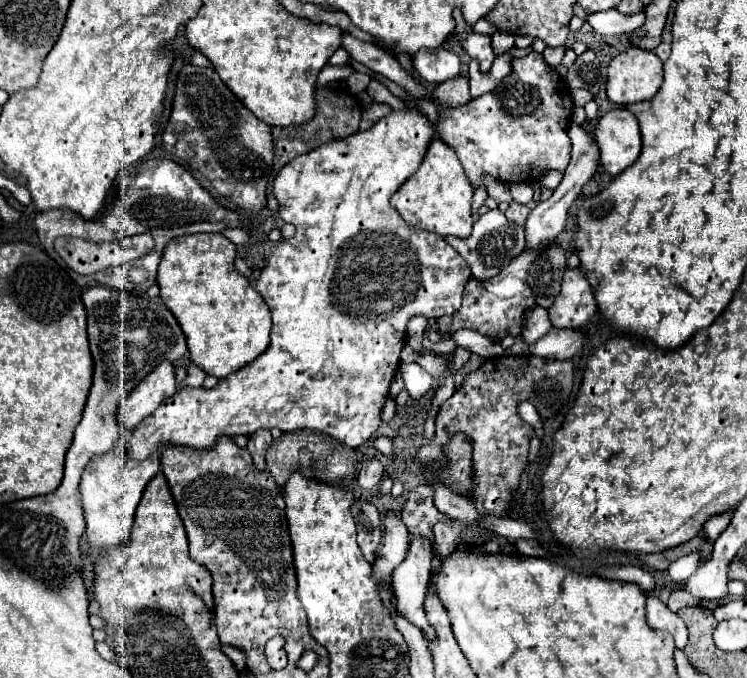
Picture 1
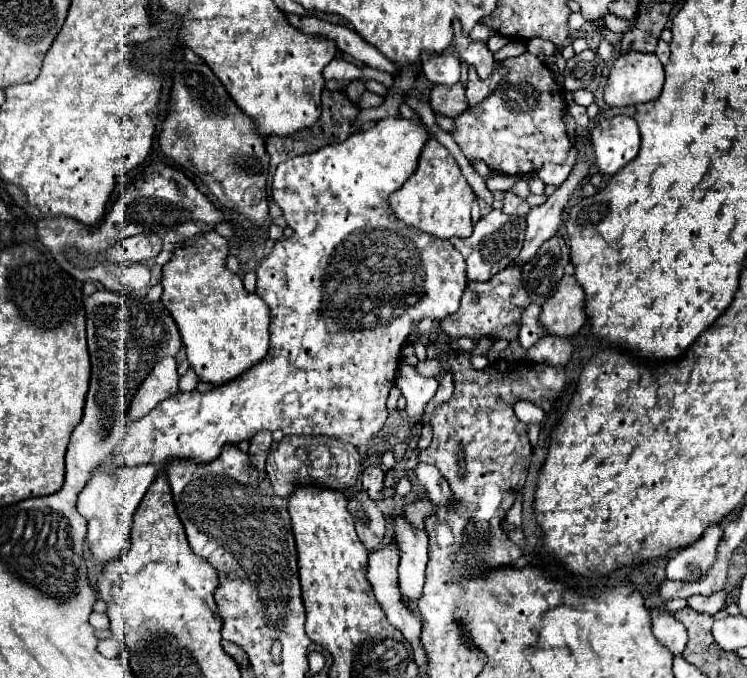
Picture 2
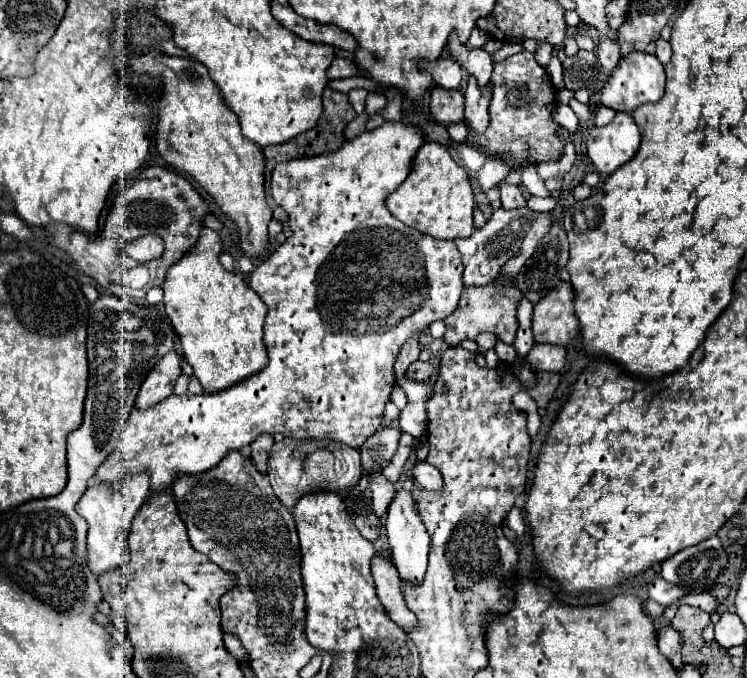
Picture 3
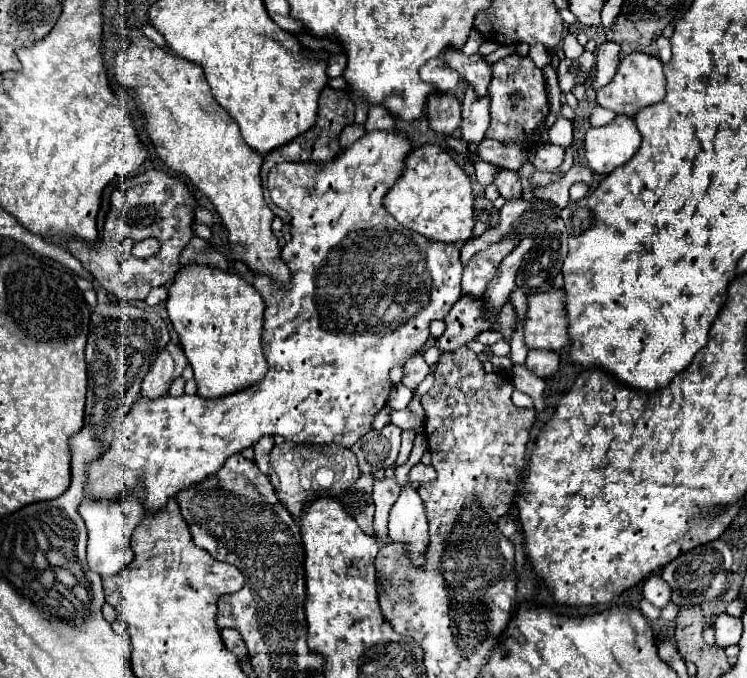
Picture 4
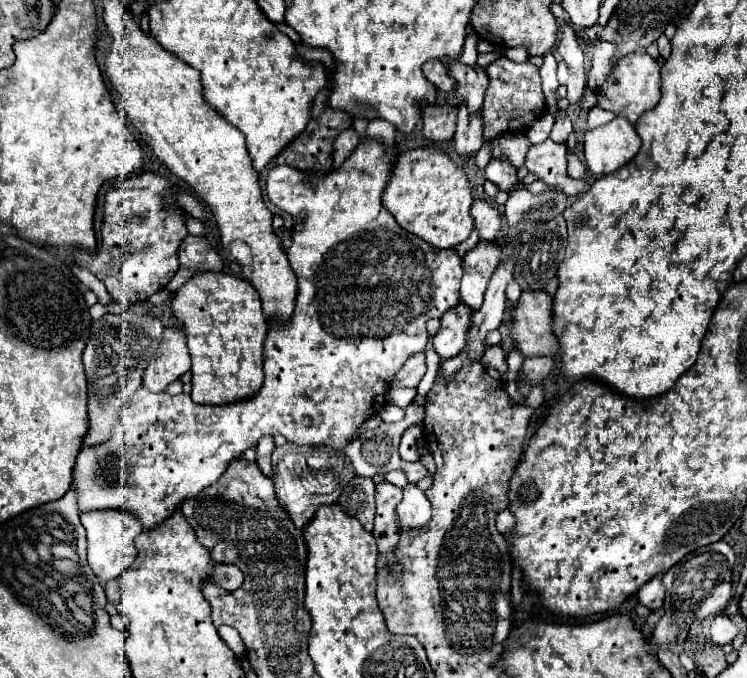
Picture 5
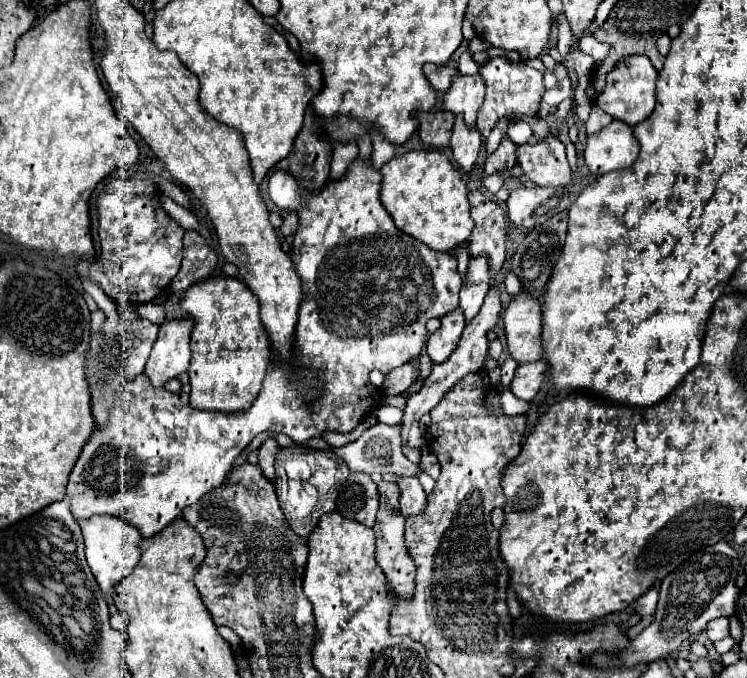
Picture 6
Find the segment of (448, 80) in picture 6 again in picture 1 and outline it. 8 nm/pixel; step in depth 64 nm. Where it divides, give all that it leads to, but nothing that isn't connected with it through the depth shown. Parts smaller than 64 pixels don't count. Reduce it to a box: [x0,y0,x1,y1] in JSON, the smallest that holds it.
[412,48,460,84]

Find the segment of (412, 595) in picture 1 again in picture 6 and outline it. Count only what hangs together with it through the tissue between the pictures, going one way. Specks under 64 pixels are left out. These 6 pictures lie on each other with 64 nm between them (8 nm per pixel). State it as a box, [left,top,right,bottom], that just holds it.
[398,478,426,518]

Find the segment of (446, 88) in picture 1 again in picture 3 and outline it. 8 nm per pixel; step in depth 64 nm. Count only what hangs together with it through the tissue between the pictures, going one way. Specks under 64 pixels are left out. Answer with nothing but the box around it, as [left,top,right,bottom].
[430,86,464,124]

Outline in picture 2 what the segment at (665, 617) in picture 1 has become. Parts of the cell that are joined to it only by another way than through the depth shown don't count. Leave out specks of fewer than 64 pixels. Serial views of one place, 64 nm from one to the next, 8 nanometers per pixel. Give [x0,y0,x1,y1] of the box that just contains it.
[650,608,688,654]

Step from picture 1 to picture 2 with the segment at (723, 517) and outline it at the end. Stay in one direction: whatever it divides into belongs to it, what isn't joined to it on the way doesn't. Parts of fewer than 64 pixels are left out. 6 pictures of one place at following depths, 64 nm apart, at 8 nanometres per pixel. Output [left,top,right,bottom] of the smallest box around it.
[666,524,724,580]

